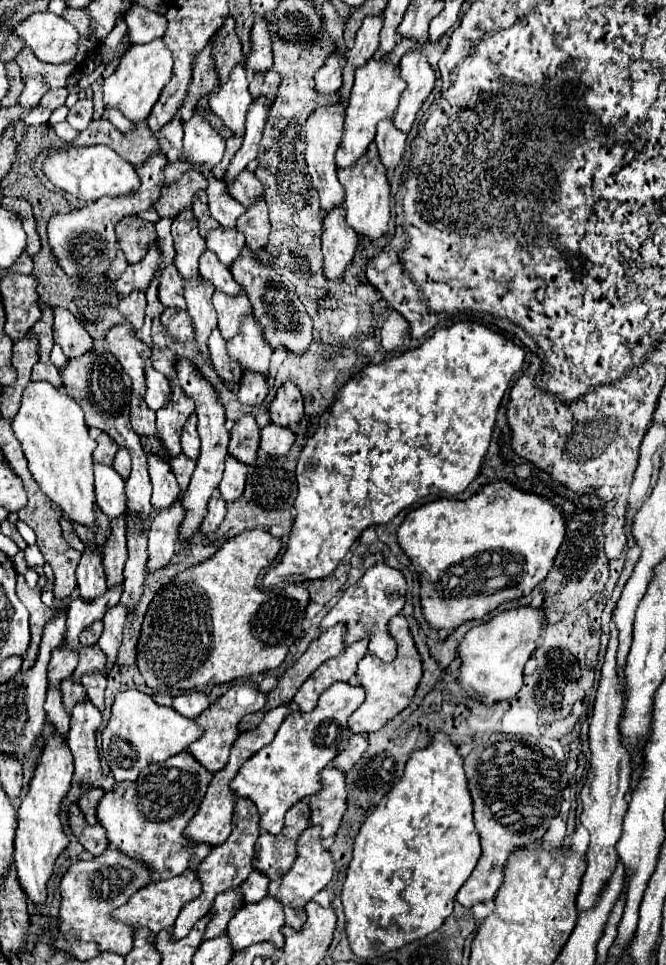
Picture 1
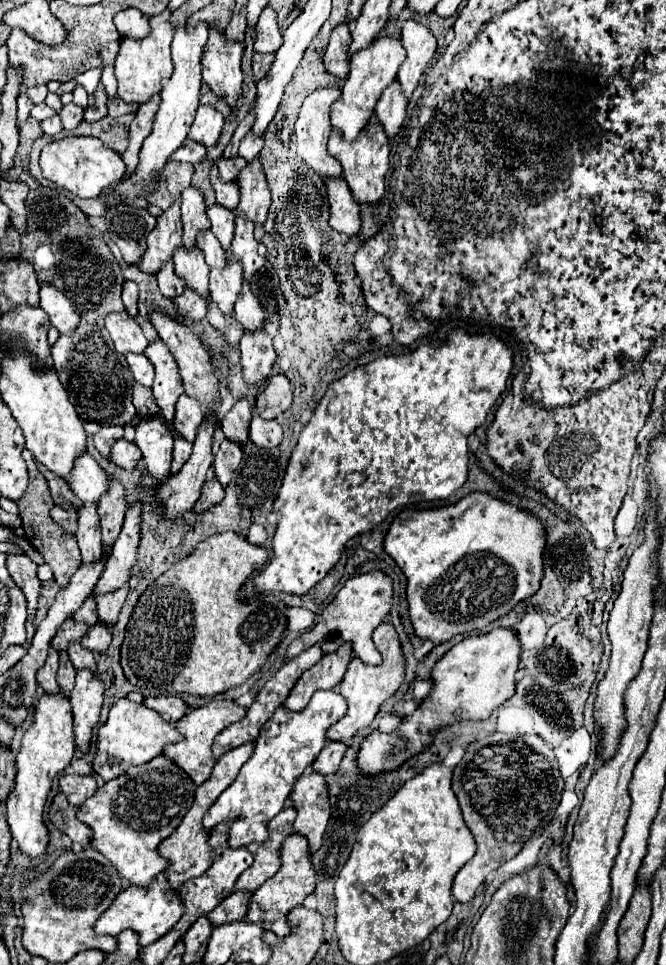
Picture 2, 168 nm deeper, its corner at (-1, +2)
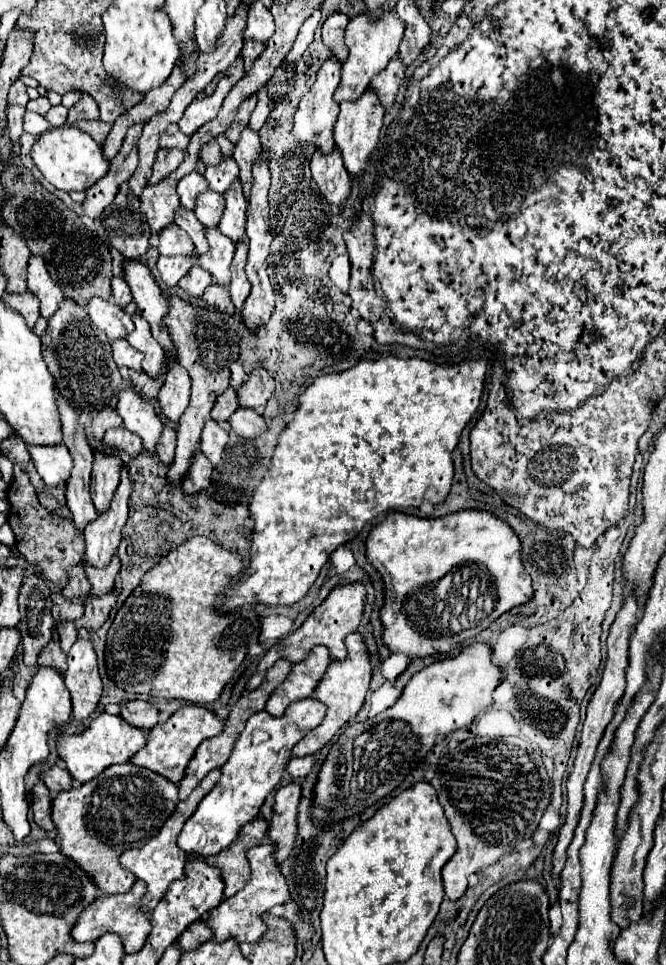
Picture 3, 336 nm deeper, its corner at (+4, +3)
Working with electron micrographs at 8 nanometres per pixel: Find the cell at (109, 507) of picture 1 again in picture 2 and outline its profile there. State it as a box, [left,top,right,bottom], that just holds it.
[67,452,111,504]

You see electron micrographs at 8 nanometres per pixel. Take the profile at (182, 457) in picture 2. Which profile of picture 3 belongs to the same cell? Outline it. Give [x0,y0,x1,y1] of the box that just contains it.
[156,427,176,465]

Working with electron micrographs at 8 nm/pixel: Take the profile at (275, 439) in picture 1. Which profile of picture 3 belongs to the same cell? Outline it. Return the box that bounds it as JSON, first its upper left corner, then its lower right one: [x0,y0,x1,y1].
[228,407,266,439]

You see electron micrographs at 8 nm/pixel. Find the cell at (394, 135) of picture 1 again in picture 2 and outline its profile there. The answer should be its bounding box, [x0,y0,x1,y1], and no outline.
[375,82,407,138]

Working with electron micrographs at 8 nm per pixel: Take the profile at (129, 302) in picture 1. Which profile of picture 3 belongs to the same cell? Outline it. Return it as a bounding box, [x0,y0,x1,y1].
[112,277,132,307]

